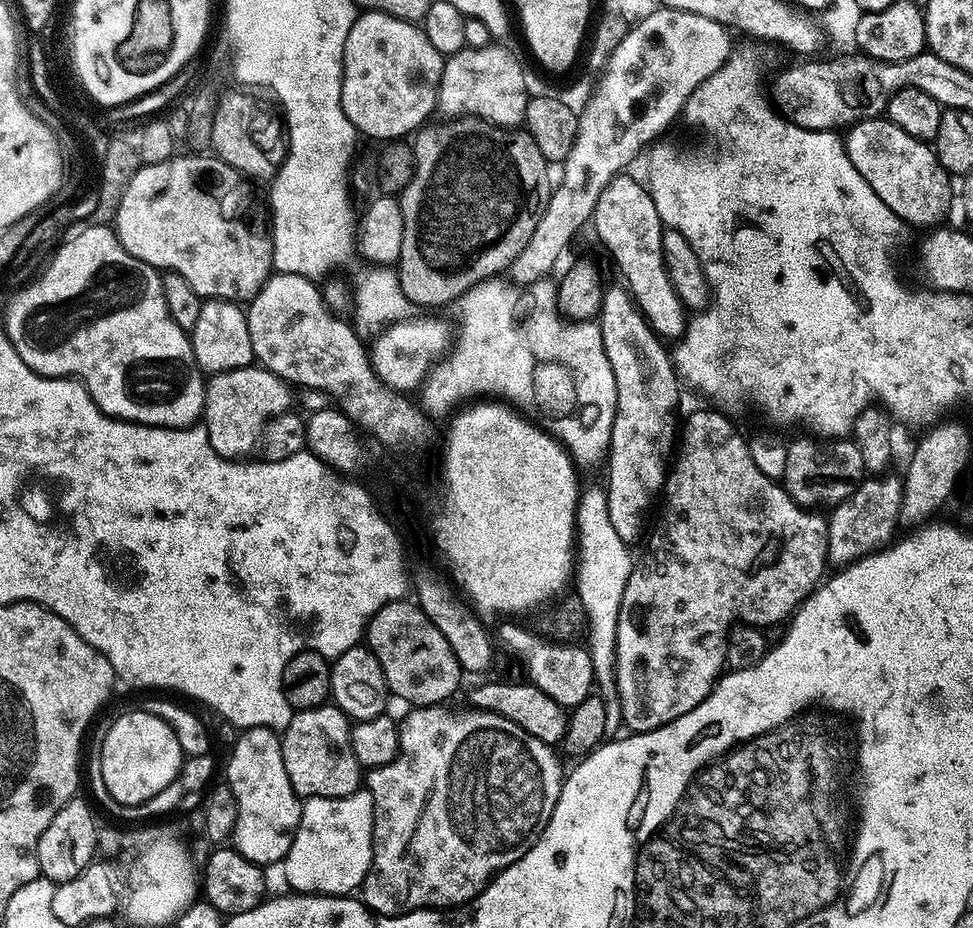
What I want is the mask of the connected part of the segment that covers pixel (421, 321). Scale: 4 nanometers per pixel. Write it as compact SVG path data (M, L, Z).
M420 317L418 320L405 318L389 324L370 344L372 368L378 378L394 391L411 393L411 388L419 389L433 362L445 351L450 340L447 328L440 322Z

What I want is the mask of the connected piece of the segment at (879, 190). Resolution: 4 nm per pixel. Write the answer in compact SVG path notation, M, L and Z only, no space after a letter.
M886 118L858 121L847 129L843 142L850 162L854 162L854 170L870 182L870 190L874 190L905 225L917 224L928 230L947 221L944 219L952 208L953 181L938 162L931 143L906 134L906 130L894 126Z

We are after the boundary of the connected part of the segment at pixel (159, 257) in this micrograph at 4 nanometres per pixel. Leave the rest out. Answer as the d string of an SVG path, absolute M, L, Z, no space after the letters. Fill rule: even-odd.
M192 154L196 156L177 155L171 160L163 160L157 164L145 164L130 178L126 190L122 194L122 202L116 211L114 221L114 231L120 240L120 245L125 248L134 258L144 260L148 265L164 272L177 272L194 286L194 290L201 298L211 298L213 300L230 300L233 302L251 302L262 290L262 286L272 276L274 269L272 266L272 233L270 231L270 212L262 201L256 197L256 192L252 189L253 181L245 178L238 169L231 168L226 162L222 162L215 154ZM152 192L160 192L152 200Z

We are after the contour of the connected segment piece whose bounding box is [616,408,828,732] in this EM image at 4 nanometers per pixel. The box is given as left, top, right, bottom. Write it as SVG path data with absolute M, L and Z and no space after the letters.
M700 408L697 412L692 412L688 416L688 425L683 425L682 435L678 440L678 455L675 457L674 463L671 465L670 471L665 479L664 487L662 489L663 495L668 495L668 501L664 504L664 524L660 524L656 528L656 533L652 537L649 535L648 553L644 557L635 561L632 573L629 580L626 582L625 593L621 598L621 610L618 614L617 622L617 638L616 638L616 680L617 690L621 700L621 714L619 719L624 722L628 730L632 732L649 732L655 728L666 726L670 722L674 722L678 718L682 718L682 714L690 714L690 710L694 710L697 706L712 693L712 688L716 685L716 681L720 679L722 673L726 668L726 661L728 658L728 634L732 631L737 622L743 622L748 626L765 626L764 624L776 624L779 620L787 621L792 613L800 607L800 603L804 601L812 591L821 583L822 577L825 575L824 564L828 560L828 522L821 513L816 510L809 510L796 504L794 498L790 498L790 494L784 489L783 483L766 478L766 474L762 474L762 470L758 470L758 466L754 466L754 458L748 449L748 440L742 433L736 432L736 428L723 416L720 412L711 412L708 408Z

